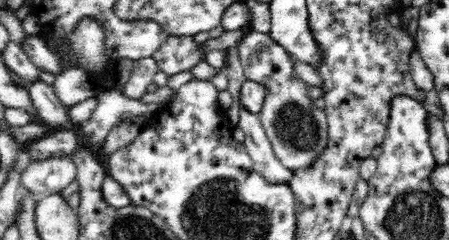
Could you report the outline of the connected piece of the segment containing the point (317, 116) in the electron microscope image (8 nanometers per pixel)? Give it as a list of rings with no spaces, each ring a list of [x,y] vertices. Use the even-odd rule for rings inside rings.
[[[253,29],[242,38],[240,45],[237,45],[237,51],[247,79],[261,83],[267,91],[259,118],[276,158],[288,170],[308,168],[309,165],[317,161],[318,154],[322,154],[328,144],[328,124],[324,110],[314,106],[306,84],[294,74],[291,55],[280,44],[276,43],[269,33],[258,33]]]

